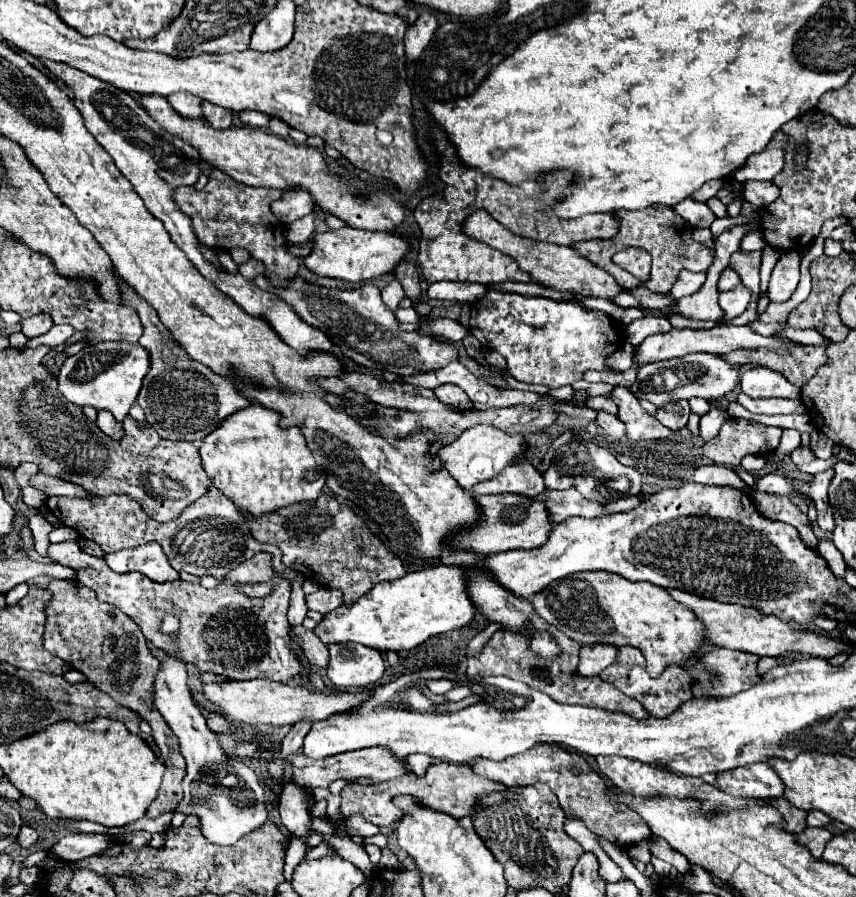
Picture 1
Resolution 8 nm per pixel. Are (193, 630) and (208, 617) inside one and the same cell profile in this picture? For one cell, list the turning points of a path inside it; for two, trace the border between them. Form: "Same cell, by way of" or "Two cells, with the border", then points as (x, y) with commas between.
Same cell, by way of (198, 622)

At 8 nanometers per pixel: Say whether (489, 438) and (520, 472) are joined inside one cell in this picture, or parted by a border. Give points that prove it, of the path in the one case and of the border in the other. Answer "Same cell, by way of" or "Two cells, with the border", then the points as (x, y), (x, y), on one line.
Two cells, with the border (473, 490), (477, 483), (493, 479), (493, 477), (502, 473), (503, 469), (515, 465), (515, 463), (522, 461), (526, 457)

